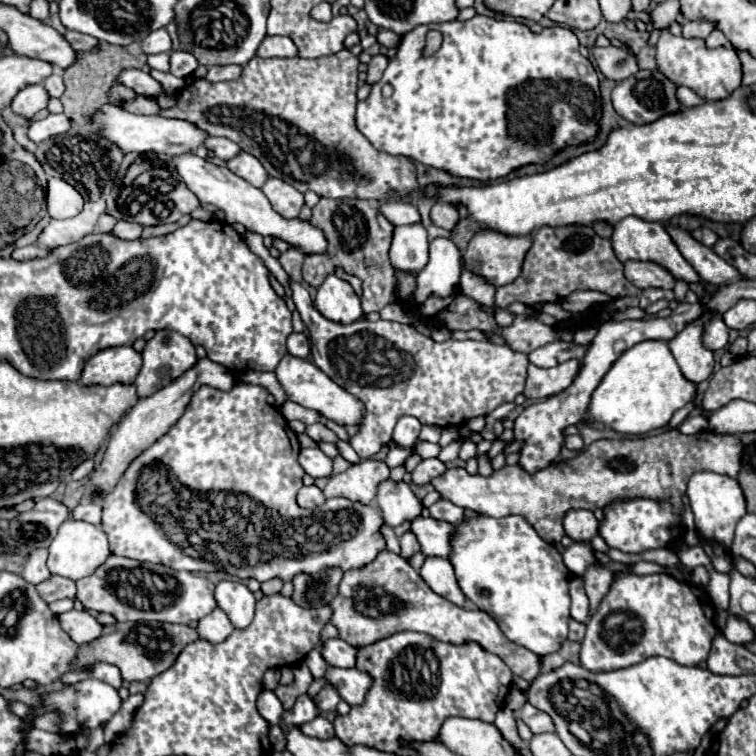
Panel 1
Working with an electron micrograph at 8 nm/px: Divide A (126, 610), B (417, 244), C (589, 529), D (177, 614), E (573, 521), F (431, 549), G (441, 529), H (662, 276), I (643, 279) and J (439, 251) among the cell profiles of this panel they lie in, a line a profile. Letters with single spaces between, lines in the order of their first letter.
A D
B
C E
F G
H I
J

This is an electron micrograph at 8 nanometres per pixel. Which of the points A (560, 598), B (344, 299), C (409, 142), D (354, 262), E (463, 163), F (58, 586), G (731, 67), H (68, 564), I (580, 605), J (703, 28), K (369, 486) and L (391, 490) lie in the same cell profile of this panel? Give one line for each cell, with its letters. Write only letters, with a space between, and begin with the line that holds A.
A
B
C E
D
F
G
H
I
J
K
L

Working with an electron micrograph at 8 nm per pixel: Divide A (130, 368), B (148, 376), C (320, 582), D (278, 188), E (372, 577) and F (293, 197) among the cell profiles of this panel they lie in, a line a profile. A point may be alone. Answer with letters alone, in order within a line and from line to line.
A
B
C
D F
E

